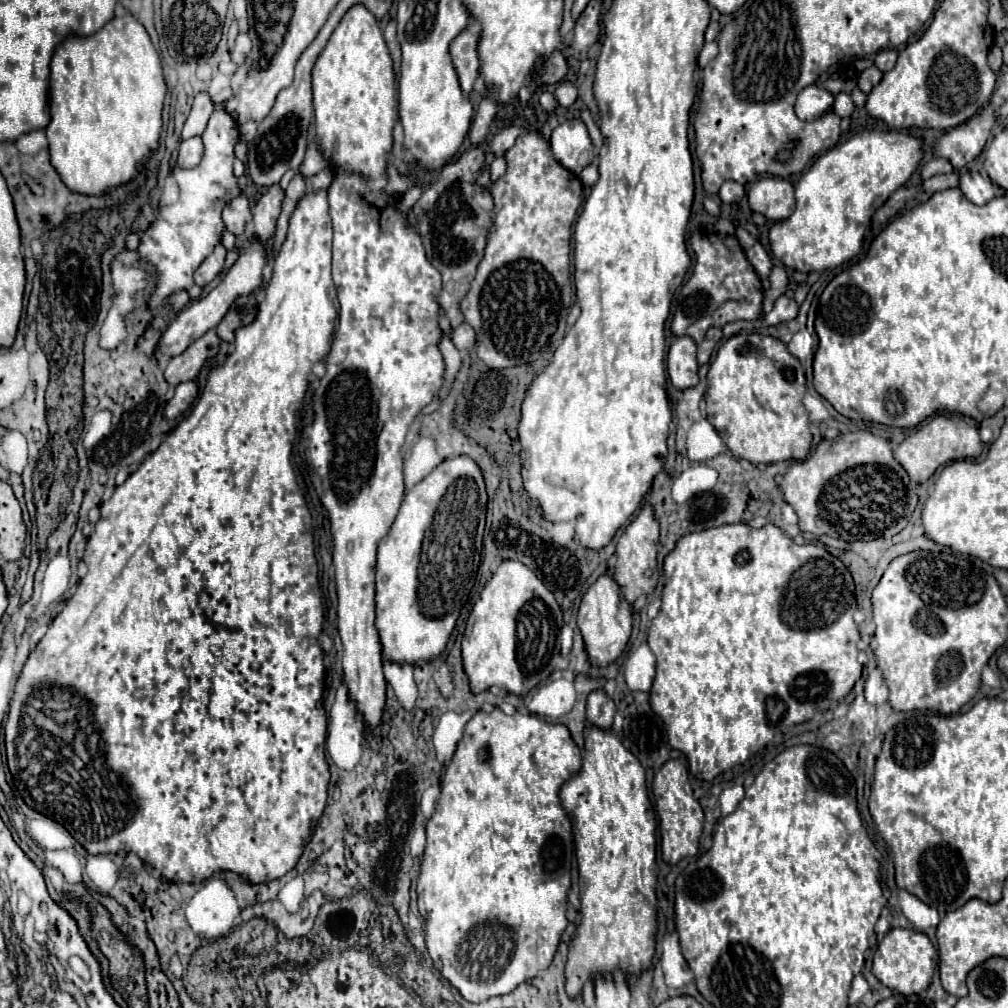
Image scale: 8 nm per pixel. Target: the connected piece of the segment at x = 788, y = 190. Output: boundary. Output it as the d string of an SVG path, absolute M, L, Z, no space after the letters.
M765 177L751 185L749 193L749 207L769 221L781 221L791 215L795 209L795 189L791 181L779 177Z

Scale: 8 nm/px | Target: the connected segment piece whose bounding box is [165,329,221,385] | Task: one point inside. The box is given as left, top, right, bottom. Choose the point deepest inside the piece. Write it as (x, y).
(185, 367)

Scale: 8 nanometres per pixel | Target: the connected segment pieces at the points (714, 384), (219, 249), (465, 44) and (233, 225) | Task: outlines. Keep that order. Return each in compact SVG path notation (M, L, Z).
M739 333L727 339L707 373L709 389L705 395L707 401L707 421L717 429L725 447L733 453L735 459L747 459L753 465L759 463L779 463L789 459L805 459L811 447L811 421L803 405L805 395L805 371L797 357L793 357L787 347L769 335L759 333Z
M217 245L215 251L197 267L195 271L195 284L199 287L211 283L225 267L225 257L227 257L227 249L223 245Z
M463 31L451 41L451 47L449 47L453 65L455 65L457 75L459 75L459 85L461 85L461 91L465 95L472 92L473 83L475 83L479 69L481 69L481 59L477 53L479 37L481 37L479 33Z
M247 197L233 199L223 209L223 221L225 221L227 231L231 231L233 235L241 235L245 231L245 225L253 221L253 215L251 215L251 209L249 209Z

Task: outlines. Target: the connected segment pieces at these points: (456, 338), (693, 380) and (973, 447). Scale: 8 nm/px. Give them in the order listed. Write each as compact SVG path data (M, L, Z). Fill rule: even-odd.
M461 323L455 331L453 331L453 343L459 351L469 351L475 345L475 331L471 325Z
M679 337L667 353L667 373L677 389L689 389L699 383L697 345L691 337Z
M939 413L939 415L933 415L925 425L921 425L895 449L895 459L909 473L911 481L925 483L939 465L945 465L955 459L977 459L981 451L983 451L983 441L979 437L977 427L965 423L957 415Z

